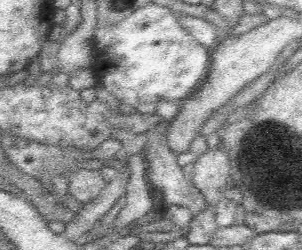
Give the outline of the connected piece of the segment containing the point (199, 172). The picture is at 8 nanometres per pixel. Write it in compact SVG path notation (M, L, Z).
M218 145L197 156L191 180L208 205L215 205L229 188L225 179L230 174L229 154Z

